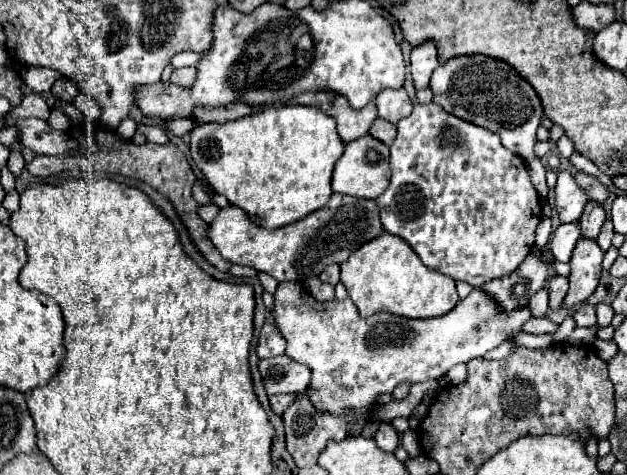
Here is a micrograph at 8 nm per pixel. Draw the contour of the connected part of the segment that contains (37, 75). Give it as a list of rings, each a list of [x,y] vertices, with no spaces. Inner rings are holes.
[[[27,67],[22,70],[21,76],[31,91],[40,94],[49,92],[54,81],[62,75],[50,68]]]

